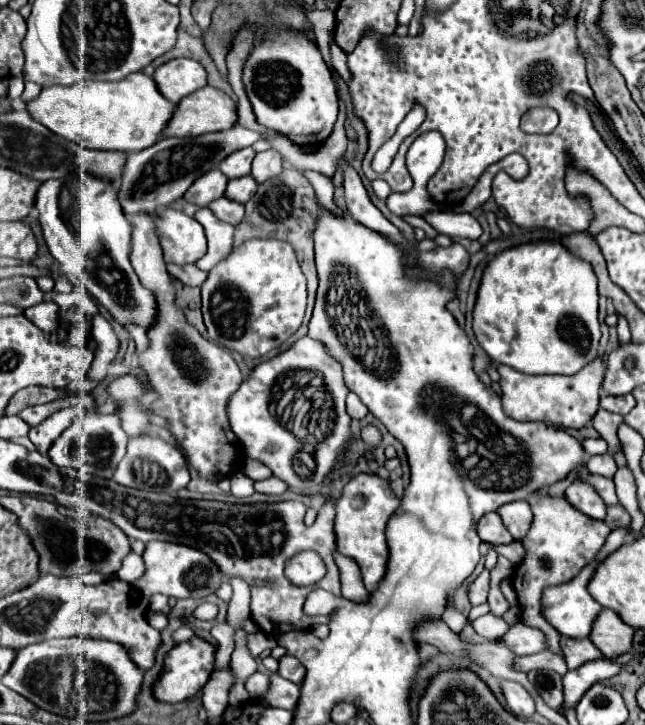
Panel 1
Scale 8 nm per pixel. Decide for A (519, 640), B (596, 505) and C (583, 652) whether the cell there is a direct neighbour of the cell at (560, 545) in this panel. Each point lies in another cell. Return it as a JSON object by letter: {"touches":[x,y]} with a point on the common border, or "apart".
{"A":{"touches":[538,629]},"B":{"touches":[579,510]},"C":{"touches":[559,645]}}

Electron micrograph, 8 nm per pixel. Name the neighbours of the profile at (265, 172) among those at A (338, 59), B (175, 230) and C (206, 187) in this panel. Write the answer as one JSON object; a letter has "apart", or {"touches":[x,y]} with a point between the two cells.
{"A":"apart","B":"apart","C":"apart"}

